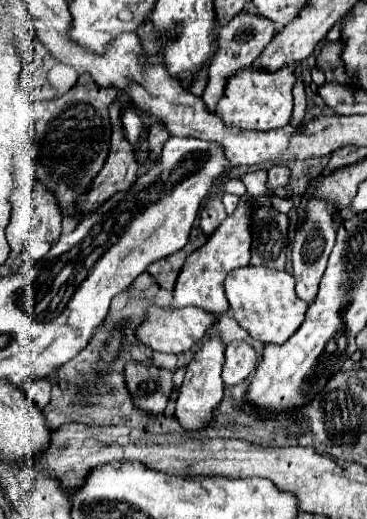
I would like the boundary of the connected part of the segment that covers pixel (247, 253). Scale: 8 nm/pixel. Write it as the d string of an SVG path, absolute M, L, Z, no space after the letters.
M273 165L267 171L267 193L265 195L247 195L239 199L237 209L227 215L227 219L217 227L217 231L207 239L203 247L193 251L189 259L185 259L185 265L179 273L175 291L173 291L173 303L171 307L201 307L207 313L221 315L229 309L225 291L223 291L223 281L229 271L235 267L247 267L251 259L251 223L253 223L253 209L255 207L269 207L271 205L271 195L277 187L287 187L289 183L289 169L281 165Z

